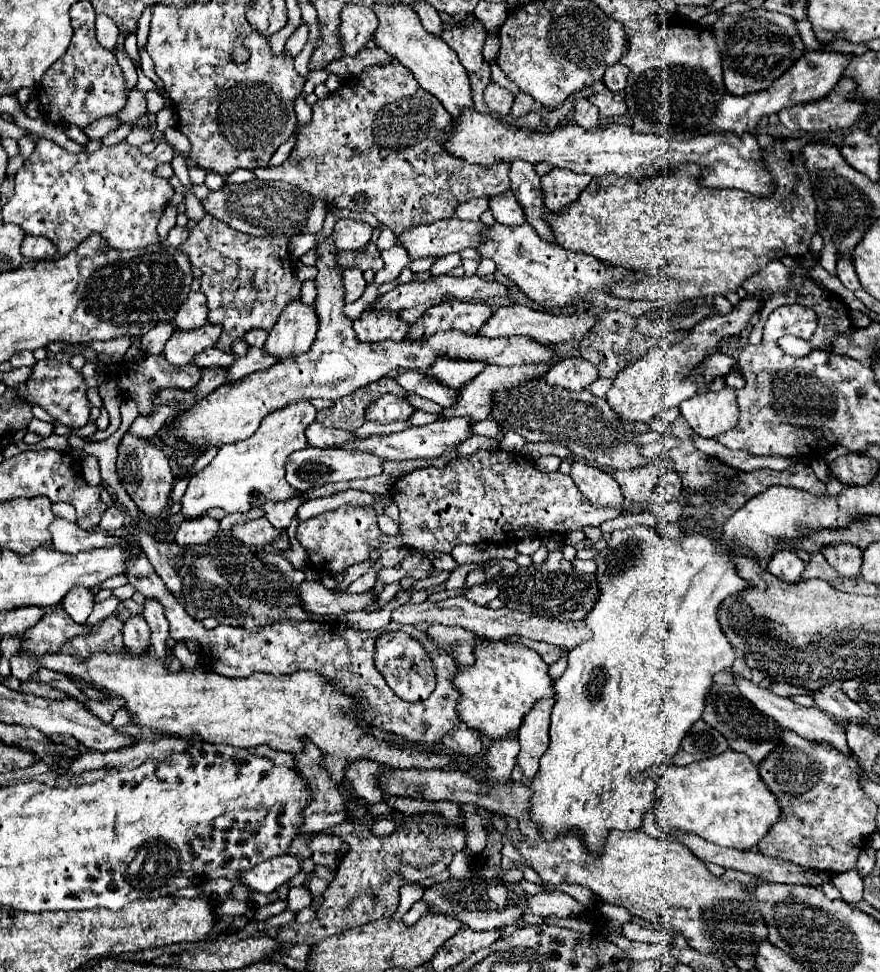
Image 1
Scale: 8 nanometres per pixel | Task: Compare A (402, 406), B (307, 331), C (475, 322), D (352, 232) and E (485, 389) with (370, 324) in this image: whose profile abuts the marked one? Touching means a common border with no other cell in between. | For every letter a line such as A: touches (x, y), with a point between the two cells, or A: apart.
A: apart
B: apart
C: touches (407, 332)
D: apart
E: apart

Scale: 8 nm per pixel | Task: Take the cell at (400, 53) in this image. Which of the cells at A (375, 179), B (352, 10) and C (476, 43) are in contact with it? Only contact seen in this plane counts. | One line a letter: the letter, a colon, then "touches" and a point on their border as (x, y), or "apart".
A: touches (424, 88)
B: touches (377, 22)
C: touches (455, 52)

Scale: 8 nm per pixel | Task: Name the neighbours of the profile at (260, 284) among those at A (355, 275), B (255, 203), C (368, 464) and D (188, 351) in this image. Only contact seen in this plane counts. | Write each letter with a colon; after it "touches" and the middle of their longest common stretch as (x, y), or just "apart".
A: apart
B: touches (244, 232)
C: apart
D: touches (221, 330)

